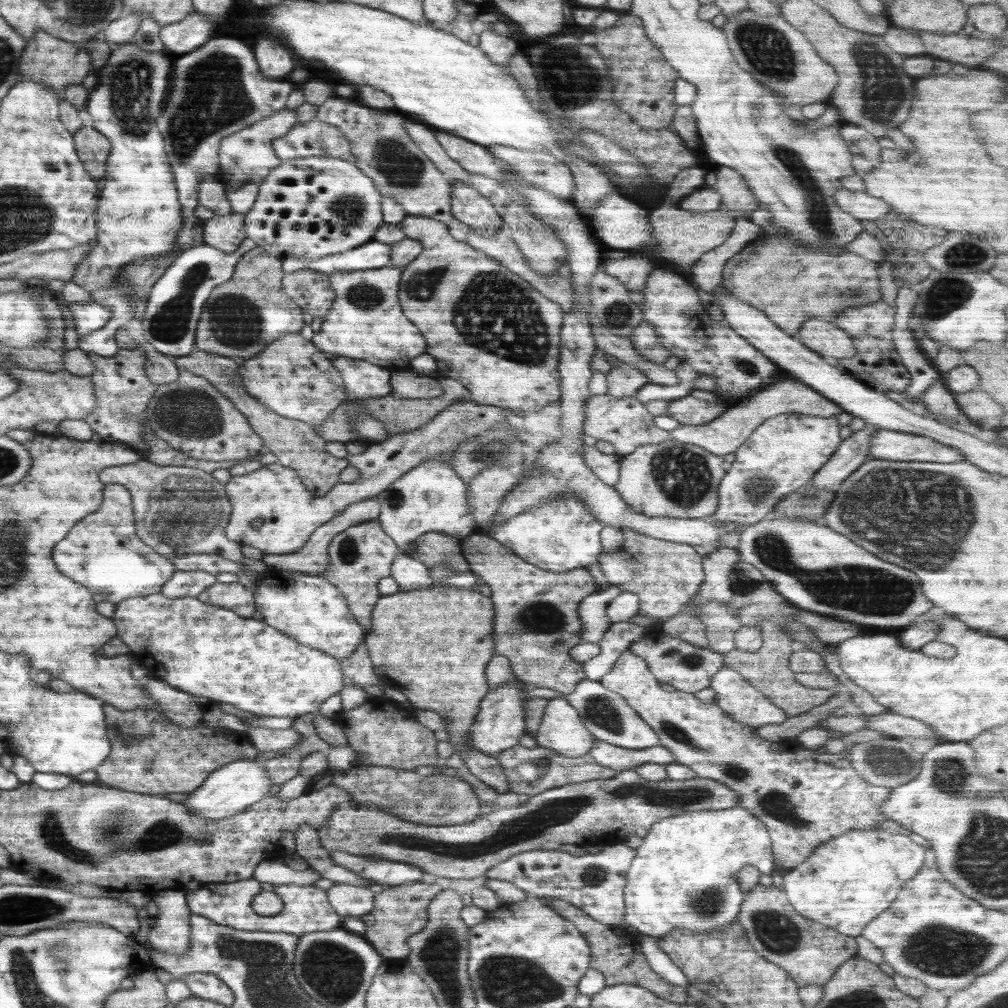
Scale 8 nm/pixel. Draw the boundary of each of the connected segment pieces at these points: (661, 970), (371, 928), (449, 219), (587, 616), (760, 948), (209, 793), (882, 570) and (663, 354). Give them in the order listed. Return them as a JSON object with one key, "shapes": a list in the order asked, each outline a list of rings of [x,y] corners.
{"shapes":[[[[642,935],[641,951],[644,953],[650,968],[668,980],[670,984],[680,985],[688,988],[690,986],[686,975],[672,962],[672,959],[658,946],[657,938]]],[[[406,882],[397,886],[384,888],[375,893],[373,908],[360,918],[366,925],[362,934],[385,959],[405,960],[410,954],[406,939],[420,932],[428,922],[428,906],[434,896],[442,892],[440,884],[423,884],[422,882]]],[[[331,96],[322,106],[318,107],[316,119],[340,128],[344,138],[350,142],[350,152],[356,158],[355,165],[368,178],[372,179],[374,186],[376,186],[382,196],[393,198],[398,204],[402,204],[408,215],[420,215],[443,222],[448,227],[448,233],[454,237],[454,240],[465,242],[470,227],[464,222],[460,222],[450,211],[450,184],[452,184],[452,181],[447,179],[420,150],[420,147],[412,141],[412,137],[408,135],[408,131],[404,127],[404,119],[402,119],[402,116],[396,116],[396,114],[398,113],[394,110],[368,108],[368,106],[362,105],[358,100],[352,102],[350,98]]],[[[609,585],[602,591],[592,592],[590,596],[586,596],[580,606],[578,606],[578,615],[582,619],[582,642],[597,643],[602,639],[602,635],[608,630],[608,616],[606,616],[606,607],[608,603],[622,590],[615,585]]],[[[763,882],[753,888],[744,893],[737,920],[746,930],[747,942],[754,951],[786,970],[798,988],[825,985],[842,963],[857,954],[855,937],[840,934],[836,929],[800,915],[790,904],[784,889],[769,888]]],[[[261,758],[254,761],[238,760],[218,768],[206,778],[206,781],[199,788],[194,789],[181,804],[190,815],[206,821],[218,821],[241,814],[248,806],[254,805],[274,792],[271,778],[268,777],[260,761]]],[[[769,515],[741,533],[739,558],[760,570],[787,602],[801,609],[899,631],[933,606],[911,570],[884,562],[822,523]]],[[[642,320],[641,324],[638,324],[631,333],[629,340],[634,346],[634,350],[646,358],[648,362],[654,362],[654,364],[664,364],[668,357],[671,356],[670,352],[658,343],[651,323]]]]}

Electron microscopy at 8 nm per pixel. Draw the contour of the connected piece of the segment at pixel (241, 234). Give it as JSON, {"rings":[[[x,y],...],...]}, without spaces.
{"rings":[[[233,212],[228,216],[215,215],[202,222],[203,242],[225,253],[238,250],[238,246],[246,238],[244,218],[245,215]]]}

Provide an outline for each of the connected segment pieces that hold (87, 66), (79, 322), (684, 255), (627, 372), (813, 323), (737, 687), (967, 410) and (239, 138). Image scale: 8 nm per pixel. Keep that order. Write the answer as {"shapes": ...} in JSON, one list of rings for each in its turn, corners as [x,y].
{"shapes":[[[[38,30],[34,38],[28,40],[28,45],[22,53],[19,69],[22,77],[30,78],[38,84],[44,84],[46,88],[54,90],[60,98],[60,94],[64,93],[66,86],[82,84],[82,80],[92,73],[92,58],[86,48],[78,48],[72,42],[46,34],[44,30]]],[[[81,303],[69,304],[72,316],[76,320],[76,332],[78,338],[85,336],[90,332],[97,332],[107,326],[112,318],[112,309],[102,304],[90,303],[80,305]]],[[[660,207],[649,213],[648,222],[652,226],[652,238],[657,248],[652,251],[654,260],[668,262],[677,269],[677,272],[692,276],[694,264],[709,250],[720,246],[734,231],[735,219],[730,212],[714,210],[710,212],[688,212],[678,207]]],[[[620,363],[605,374],[608,383],[608,394],[606,398],[626,398],[635,396],[640,387],[650,383],[644,371],[628,363]]],[[[813,318],[803,322],[797,338],[804,346],[828,360],[852,358],[856,354],[848,333],[824,319]]],[[[722,665],[710,682],[716,691],[714,703],[722,707],[732,719],[758,728],[765,724],[782,724],[789,716],[772,704],[737,671]]],[[[980,388],[970,392],[955,393],[956,405],[970,421],[978,422],[983,428],[1001,428],[1003,409],[990,399],[990,394]]],[[[284,108],[280,112],[254,123],[252,126],[222,138],[217,149],[219,176],[221,177],[218,181],[222,182],[224,187],[230,186],[230,188],[232,186],[240,188],[240,186],[246,186],[246,184],[256,184],[259,187],[264,182],[266,175],[270,174],[270,170],[281,163],[280,157],[274,151],[274,145],[270,142],[274,138],[282,138],[282,134],[290,132],[296,125],[298,125],[296,109]]]]}

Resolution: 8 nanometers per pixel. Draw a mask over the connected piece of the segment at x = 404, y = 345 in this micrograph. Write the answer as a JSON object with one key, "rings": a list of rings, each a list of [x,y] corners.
{"rings":[[[385,267],[385,268],[378,268],[378,269],[370,269],[370,270],[350,270],[349,272],[346,271],[337,271],[332,273],[329,276],[329,281],[331,282],[332,289],[336,292],[336,299],[332,304],[332,308],[328,310],[328,314],[326,314],[325,320],[322,322],[322,328],[318,333],[313,335],[311,341],[313,342],[314,346],[325,353],[327,356],[332,355],[340,355],[346,356],[348,358],[354,359],[364,359],[364,361],[368,361],[370,363],[374,363],[375,365],[381,366],[383,369],[390,369],[390,370],[404,370],[409,369],[411,366],[411,362],[416,358],[416,356],[420,356],[420,354],[426,354],[426,340],[424,340],[425,336],[422,336],[420,330],[410,322],[409,318],[404,316],[402,313],[402,308],[400,308],[400,302],[398,300],[399,291],[400,291],[400,281],[402,277],[403,267]]]}

